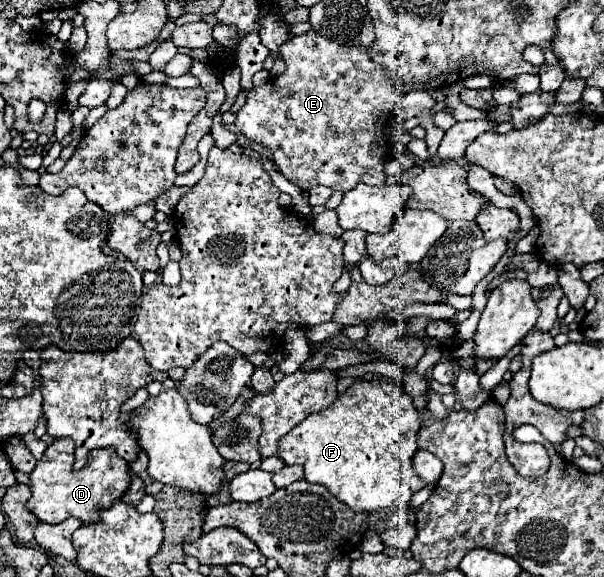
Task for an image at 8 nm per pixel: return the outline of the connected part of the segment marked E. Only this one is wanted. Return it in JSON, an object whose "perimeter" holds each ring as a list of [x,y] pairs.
{"perimeter":[[[314,31],[292,37],[280,47],[280,55],[286,63],[286,71],[248,91],[244,107],[236,113],[234,125],[238,131],[250,141],[266,147],[274,157],[276,169],[302,191],[310,191],[316,185],[338,191],[352,189],[356,183],[384,185],[386,143],[382,129],[387,125],[390,111],[402,99],[388,73],[384,73],[384,67],[376,65],[364,47],[340,45]]]}

